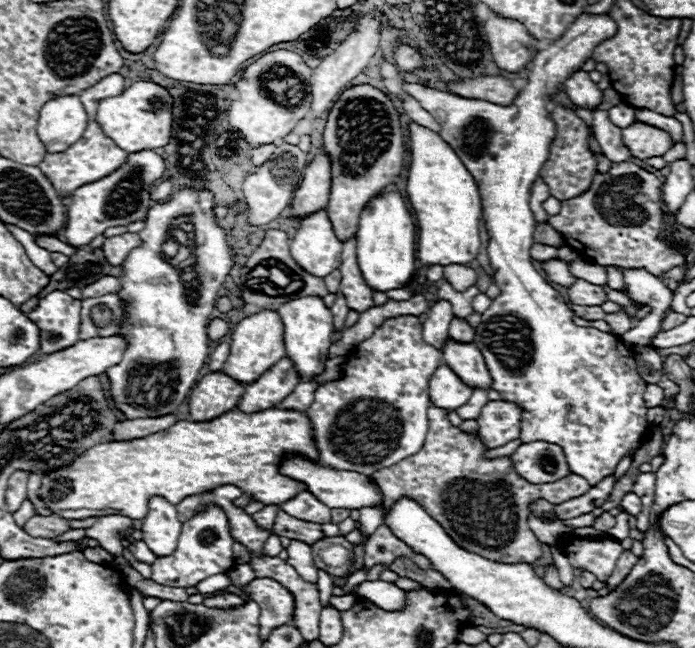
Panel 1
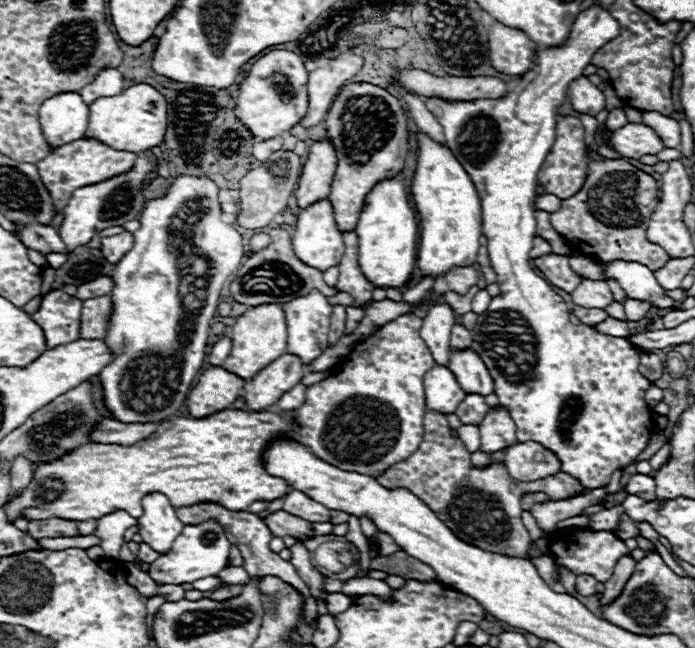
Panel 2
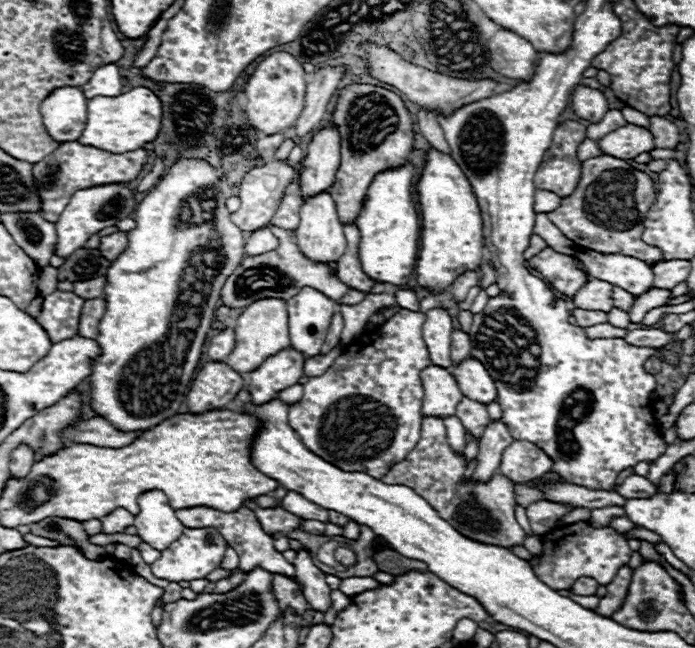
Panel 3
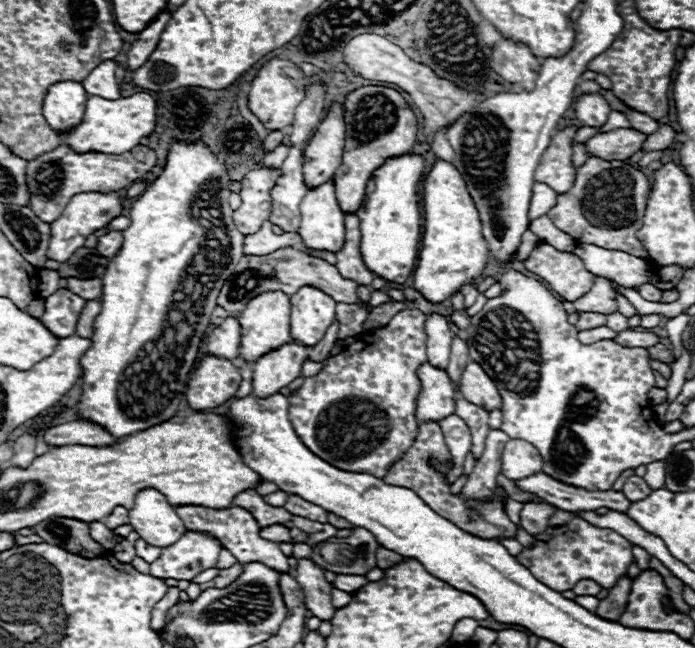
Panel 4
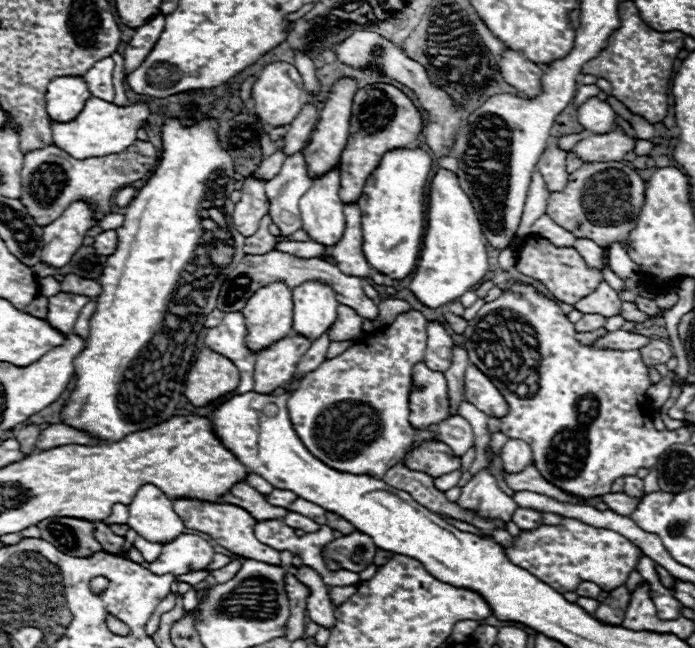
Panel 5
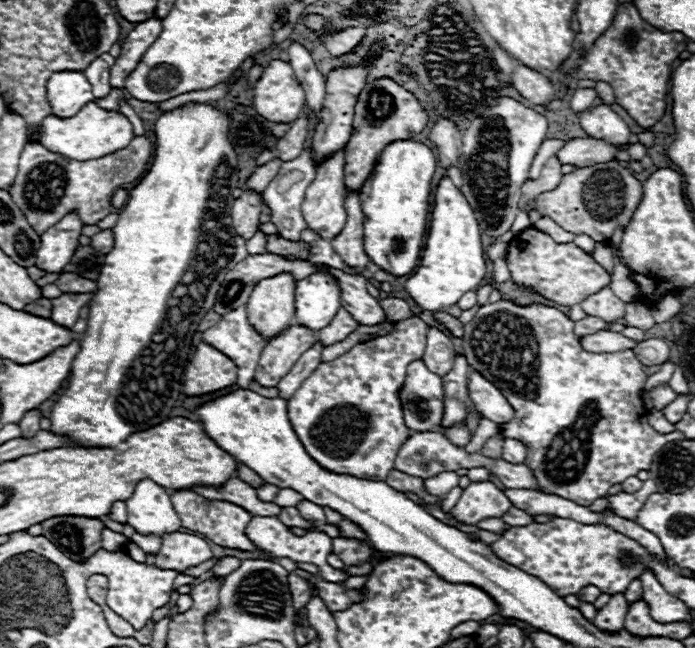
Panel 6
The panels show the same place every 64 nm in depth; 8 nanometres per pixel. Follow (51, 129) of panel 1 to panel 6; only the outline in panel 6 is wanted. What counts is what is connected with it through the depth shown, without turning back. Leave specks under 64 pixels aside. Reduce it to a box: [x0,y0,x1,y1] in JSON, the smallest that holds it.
[46,72,96,118]

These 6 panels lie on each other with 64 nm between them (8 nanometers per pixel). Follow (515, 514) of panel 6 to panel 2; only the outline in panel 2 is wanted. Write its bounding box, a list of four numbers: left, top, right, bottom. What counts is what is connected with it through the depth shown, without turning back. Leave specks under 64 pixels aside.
[530,486,608,530]

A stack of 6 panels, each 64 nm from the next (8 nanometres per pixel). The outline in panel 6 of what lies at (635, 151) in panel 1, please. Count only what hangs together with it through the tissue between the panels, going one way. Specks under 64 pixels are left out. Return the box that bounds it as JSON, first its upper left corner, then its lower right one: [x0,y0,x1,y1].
[556,136,628,168]

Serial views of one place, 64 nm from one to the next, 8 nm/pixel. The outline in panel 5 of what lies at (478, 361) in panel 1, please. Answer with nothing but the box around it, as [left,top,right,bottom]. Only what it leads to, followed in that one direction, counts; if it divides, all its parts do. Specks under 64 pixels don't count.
[464,364,508,418]

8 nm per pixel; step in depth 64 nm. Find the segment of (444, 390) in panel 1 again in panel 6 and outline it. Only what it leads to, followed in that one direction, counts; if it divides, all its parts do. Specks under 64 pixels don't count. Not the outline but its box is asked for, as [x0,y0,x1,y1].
[402,360,444,430]

